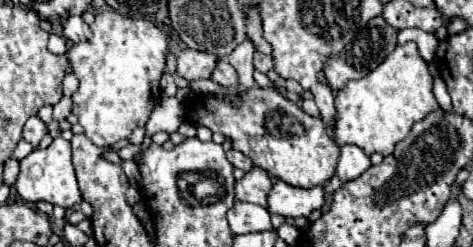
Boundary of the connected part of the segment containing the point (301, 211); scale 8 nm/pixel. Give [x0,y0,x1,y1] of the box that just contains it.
[268,181,324,217]

